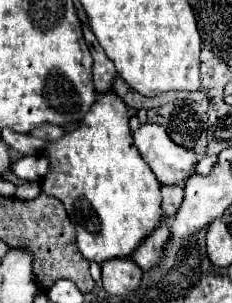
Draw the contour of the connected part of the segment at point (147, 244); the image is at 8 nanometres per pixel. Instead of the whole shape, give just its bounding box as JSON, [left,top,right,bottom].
[133,224,169,270]

